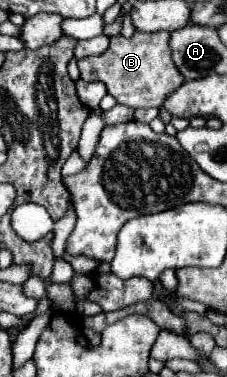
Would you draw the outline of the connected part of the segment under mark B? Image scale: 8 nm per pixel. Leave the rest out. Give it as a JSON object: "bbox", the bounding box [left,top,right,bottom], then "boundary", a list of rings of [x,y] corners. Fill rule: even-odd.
{"bbox":[77,32,185,108],"boundary":[[[135,32],[129,40],[123,36],[111,36],[111,44],[103,54],[81,58],[77,64],[83,80],[105,82],[107,92],[119,104],[131,108],[159,108],[185,80],[179,70],[175,70],[169,52],[169,32]]]}

